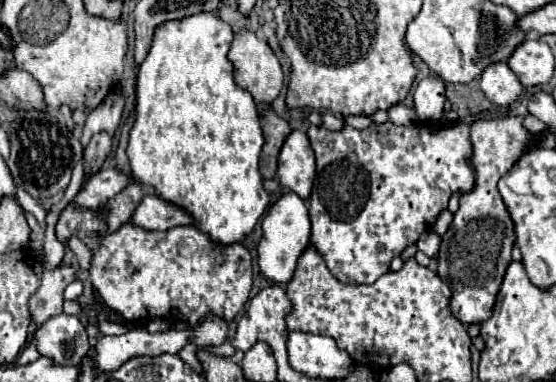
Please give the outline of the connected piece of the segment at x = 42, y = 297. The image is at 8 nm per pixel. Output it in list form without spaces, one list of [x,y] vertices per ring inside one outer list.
[[[63,265],[55,271],[43,271],[43,283],[39,291],[29,299],[29,313],[37,327],[49,317],[63,313],[63,289],[75,281],[75,269]]]

